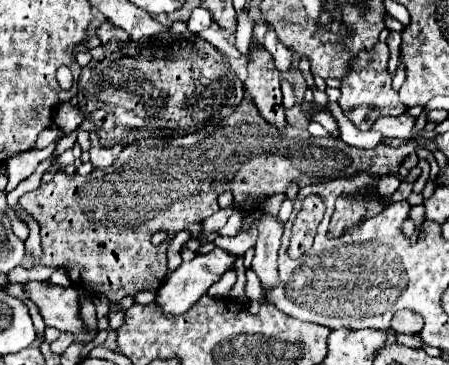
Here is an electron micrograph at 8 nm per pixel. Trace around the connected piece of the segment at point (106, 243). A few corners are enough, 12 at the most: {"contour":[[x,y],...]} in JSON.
{"contour":[[233,116],[59,170],[19,204],[43,266],[111,302],[165,280],[167,244],[231,190],[399,174],[363,150]]}

